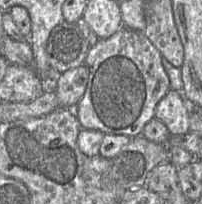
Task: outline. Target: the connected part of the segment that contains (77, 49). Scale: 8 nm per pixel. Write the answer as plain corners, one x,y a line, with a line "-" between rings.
64,20
52,29
48,38
48,62
56,72
66,72
84,64
90,47
76,22

